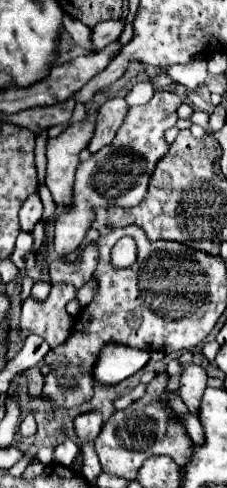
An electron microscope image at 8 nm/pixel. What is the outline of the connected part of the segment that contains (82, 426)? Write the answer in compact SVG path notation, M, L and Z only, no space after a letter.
M91 412L91 414L83 414L75 418L75 434L79 438L79 448L97 438L97 434L101 432L101 424L103 420L99 412Z

